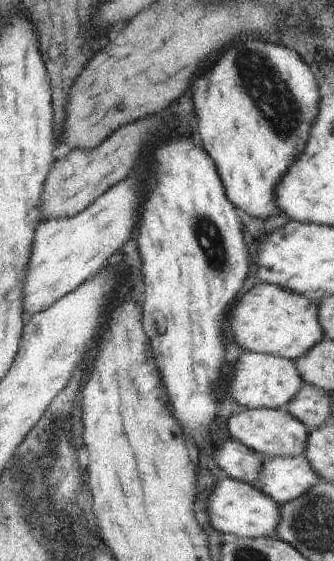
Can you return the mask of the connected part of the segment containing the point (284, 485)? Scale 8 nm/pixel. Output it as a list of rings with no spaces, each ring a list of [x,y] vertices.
[[[304,454],[294,457],[263,457],[256,486],[278,505],[298,499],[318,483],[318,473]]]

